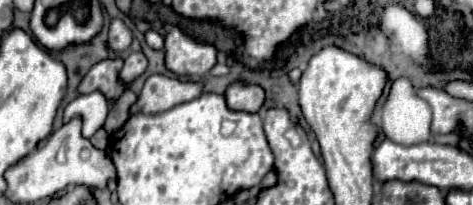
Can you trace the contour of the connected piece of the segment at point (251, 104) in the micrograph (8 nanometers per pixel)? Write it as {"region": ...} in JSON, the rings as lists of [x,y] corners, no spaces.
{"region":[[[233,83],[227,93],[225,93],[227,105],[233,111],[247,111],[247,113],[257,113],[263,105],[265,93],[257,85],[243,85],[243,83]]]}

